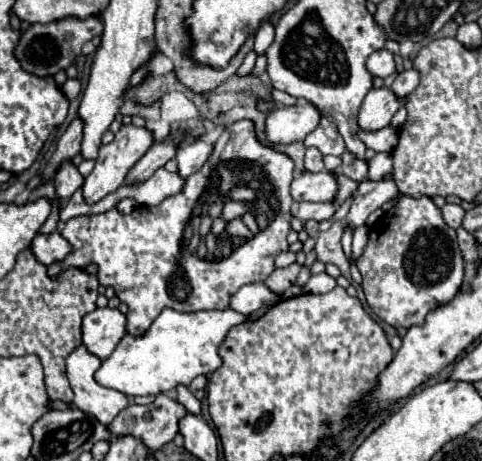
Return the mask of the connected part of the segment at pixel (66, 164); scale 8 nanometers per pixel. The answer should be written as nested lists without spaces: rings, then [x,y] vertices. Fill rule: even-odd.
[[[63,160],[61,166],[59,166],[57,172],[55,172],[53,182],[55,182],[57,196],[61,198],[61,204],[63,204],[63,202],[67,202],[67,200],[73,196],[73,192],[83,184],[83,176],[79,174],[77,166],[73,164],[73,160]]]

